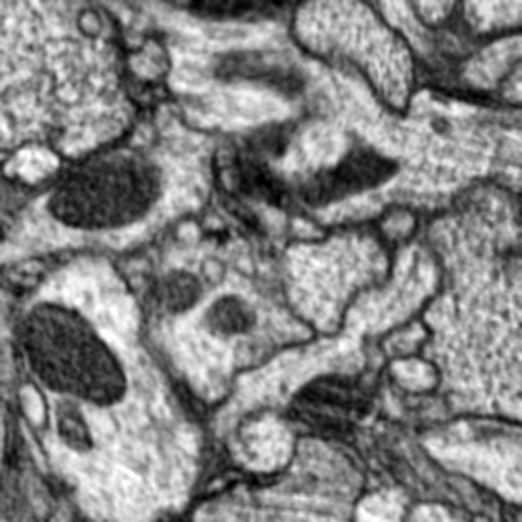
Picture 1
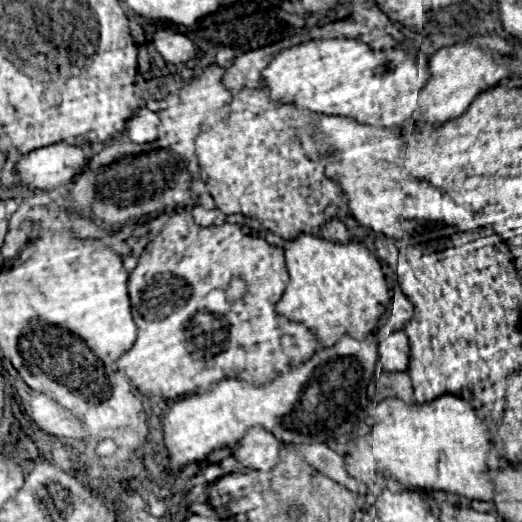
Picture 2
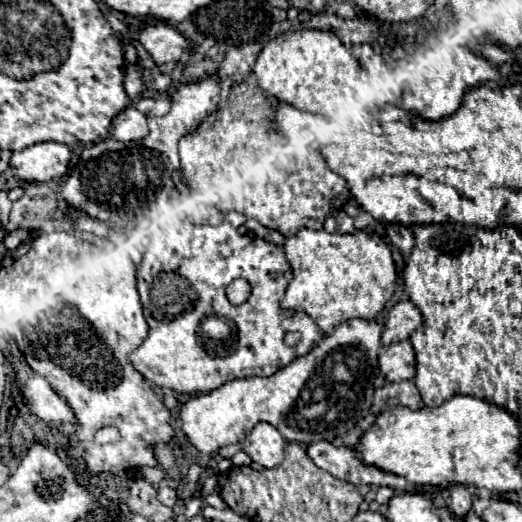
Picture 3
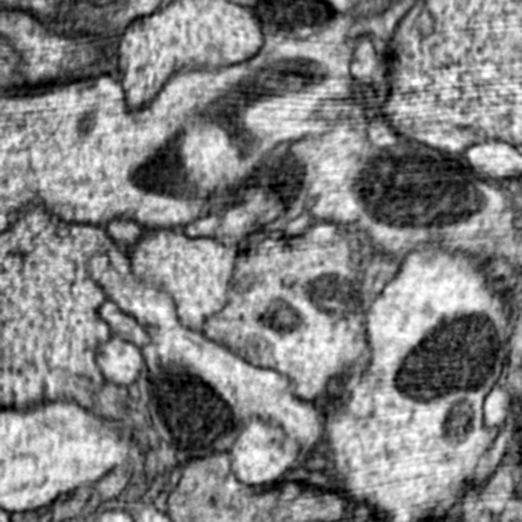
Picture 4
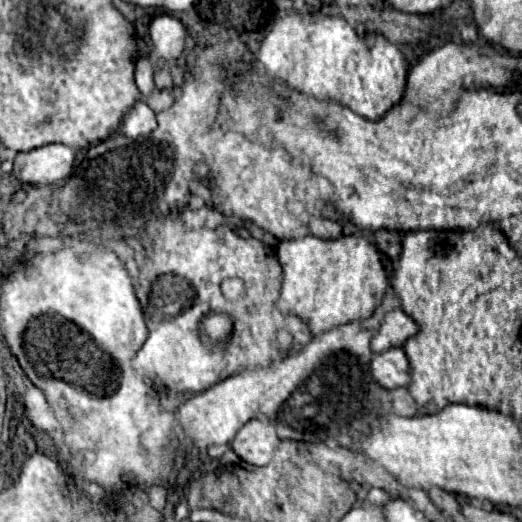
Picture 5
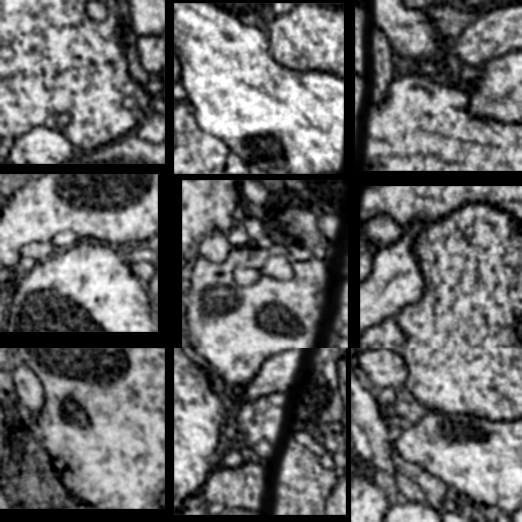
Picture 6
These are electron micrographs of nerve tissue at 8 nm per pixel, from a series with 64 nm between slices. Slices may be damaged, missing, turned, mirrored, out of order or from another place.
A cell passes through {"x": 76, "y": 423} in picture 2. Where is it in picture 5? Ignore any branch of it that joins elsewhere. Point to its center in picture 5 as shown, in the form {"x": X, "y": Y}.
{"x": 40, "y": 414}

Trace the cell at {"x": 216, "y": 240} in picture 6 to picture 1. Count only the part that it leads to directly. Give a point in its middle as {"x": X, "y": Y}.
{"x": 187, "y": 231}

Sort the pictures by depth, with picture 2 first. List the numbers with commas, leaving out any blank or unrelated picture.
2, 3, 5, 4, 1, 6

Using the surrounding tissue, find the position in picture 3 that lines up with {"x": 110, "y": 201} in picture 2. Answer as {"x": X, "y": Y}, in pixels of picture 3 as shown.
{"x": 102, "y": 197}

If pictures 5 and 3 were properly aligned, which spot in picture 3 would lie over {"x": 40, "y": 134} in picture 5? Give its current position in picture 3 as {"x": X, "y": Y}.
{"x": 31, "y": 134}

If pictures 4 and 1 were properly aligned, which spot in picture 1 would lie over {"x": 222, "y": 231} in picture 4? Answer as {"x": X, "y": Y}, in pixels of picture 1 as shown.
{"x": 288, "y": 232}

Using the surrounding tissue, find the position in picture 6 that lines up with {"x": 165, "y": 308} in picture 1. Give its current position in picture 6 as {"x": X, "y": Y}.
{"x": 196, "y": 315}

